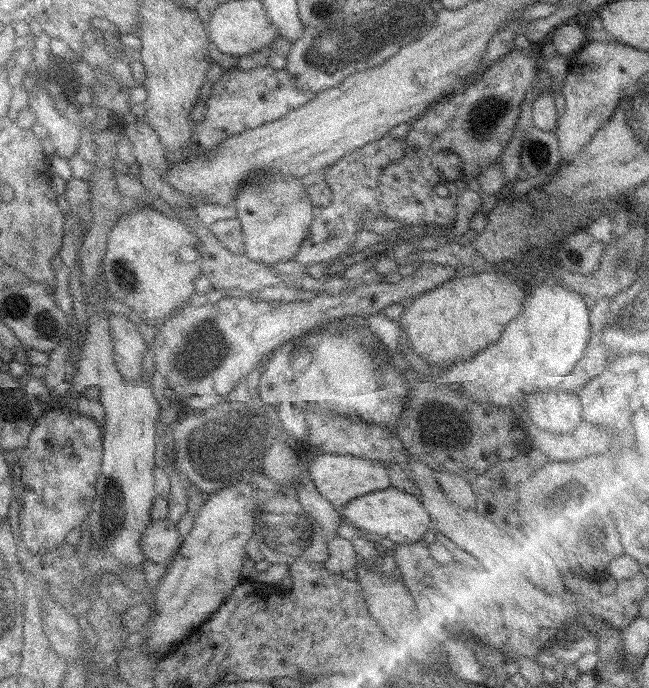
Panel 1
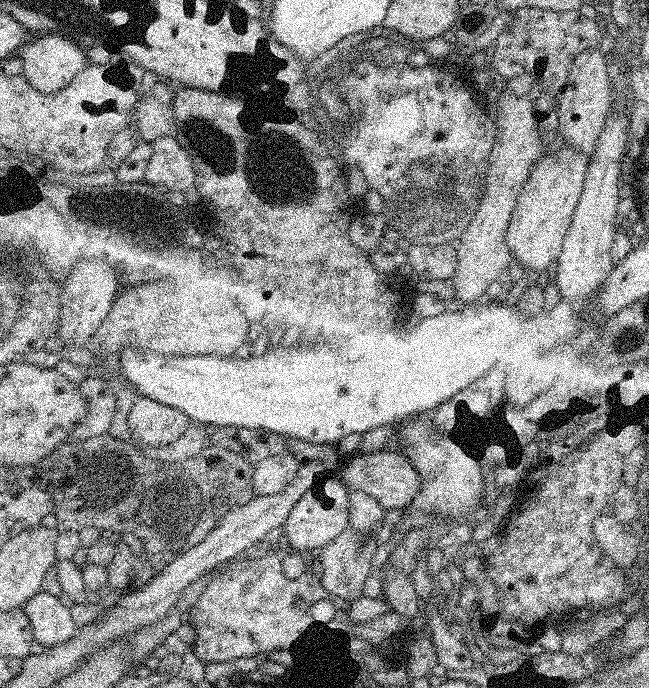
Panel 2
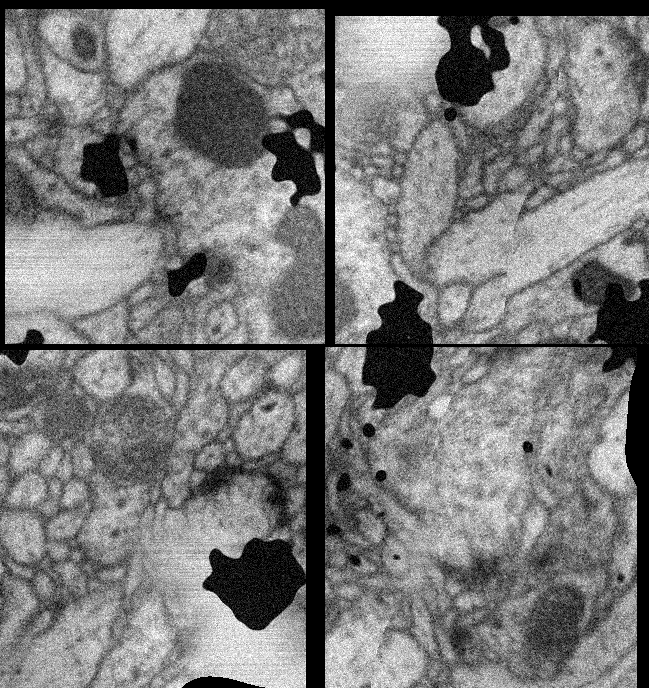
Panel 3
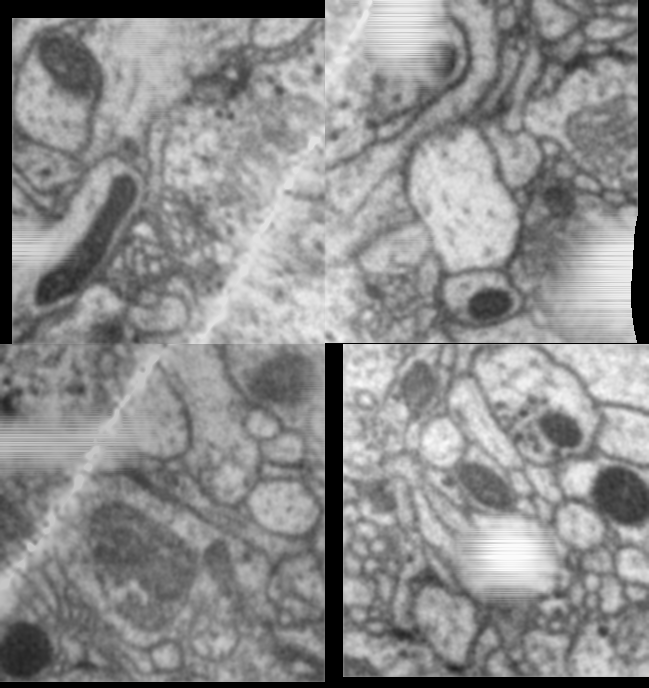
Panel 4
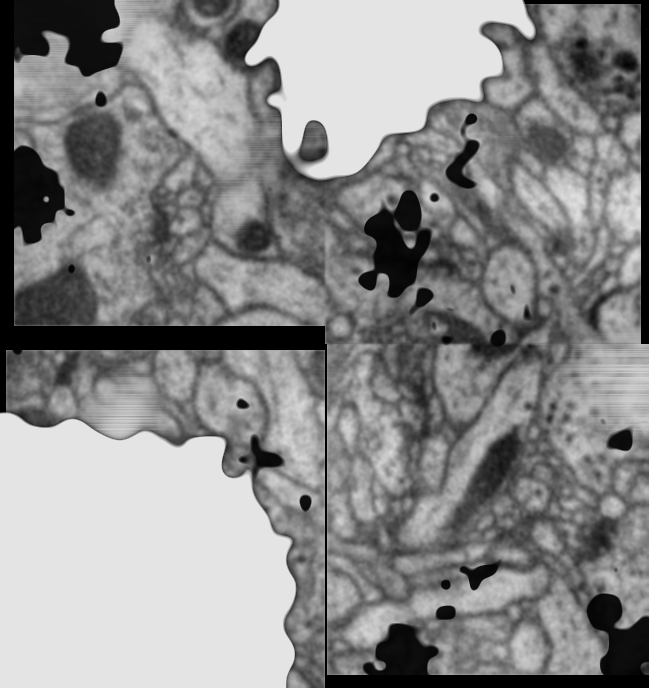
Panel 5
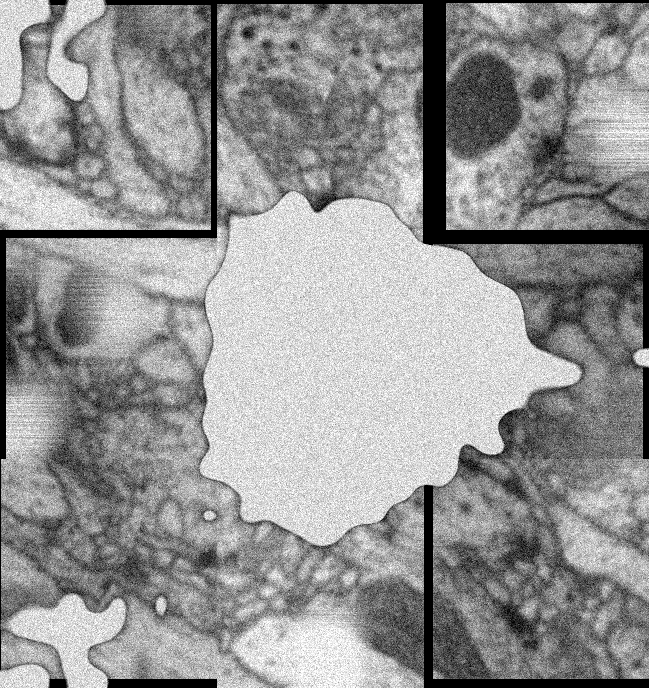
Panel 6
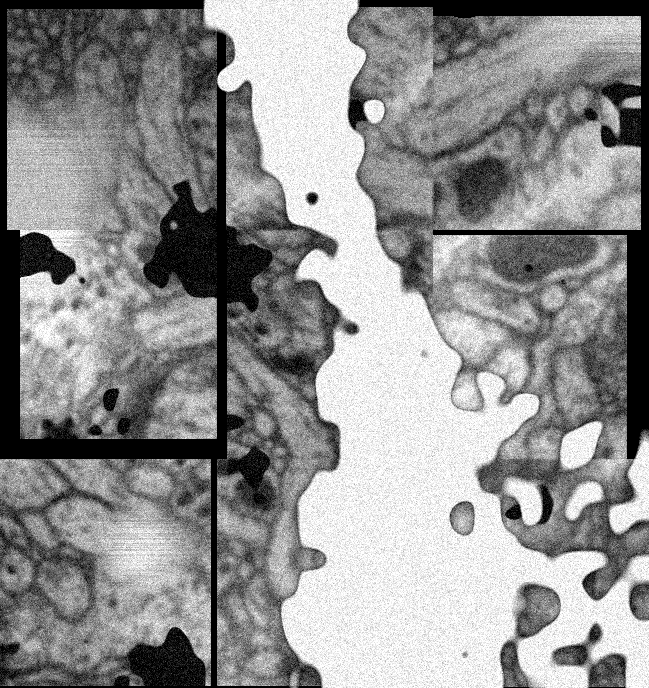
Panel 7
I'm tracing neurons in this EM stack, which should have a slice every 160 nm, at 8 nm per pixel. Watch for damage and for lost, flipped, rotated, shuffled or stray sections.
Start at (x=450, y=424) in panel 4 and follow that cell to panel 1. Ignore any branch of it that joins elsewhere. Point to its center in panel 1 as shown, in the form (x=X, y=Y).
(x=559, y=412)

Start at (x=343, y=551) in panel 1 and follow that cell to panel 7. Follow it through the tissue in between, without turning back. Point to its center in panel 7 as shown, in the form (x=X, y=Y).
(x=18, y=570)

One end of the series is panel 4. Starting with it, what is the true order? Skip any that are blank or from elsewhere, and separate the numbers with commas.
4, 5, 3, 6, 2, 7, 1

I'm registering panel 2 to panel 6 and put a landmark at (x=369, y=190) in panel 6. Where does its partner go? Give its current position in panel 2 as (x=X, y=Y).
(x=380, y=271)

